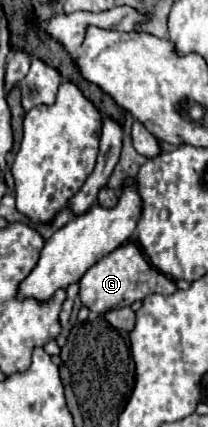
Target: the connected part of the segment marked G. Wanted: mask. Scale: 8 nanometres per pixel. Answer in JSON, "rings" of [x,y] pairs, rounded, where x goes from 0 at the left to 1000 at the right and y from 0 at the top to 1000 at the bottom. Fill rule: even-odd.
{"rings":[[[606,567],[567,576],[548,590],[471,609],[385,656],[385,703],[462,735],[500,735],[548,721],[625,717],[654,703],[683,703],[712,689],[827,689],[846,679],[837,656],[788,646],[769,632],[712,618],[692,595],[644,567]]]}

